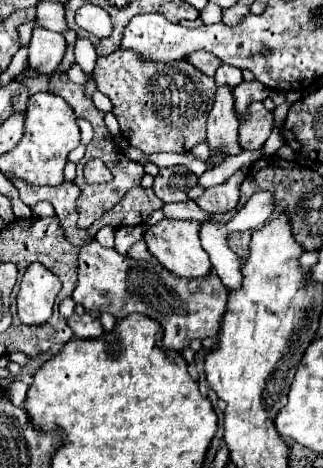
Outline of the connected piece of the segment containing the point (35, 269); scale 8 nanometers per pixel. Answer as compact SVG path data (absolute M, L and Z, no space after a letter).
M40 262L26 268L16 296L16 314L28 326L44 324L52 316L54 300L60 292L60 280Z

